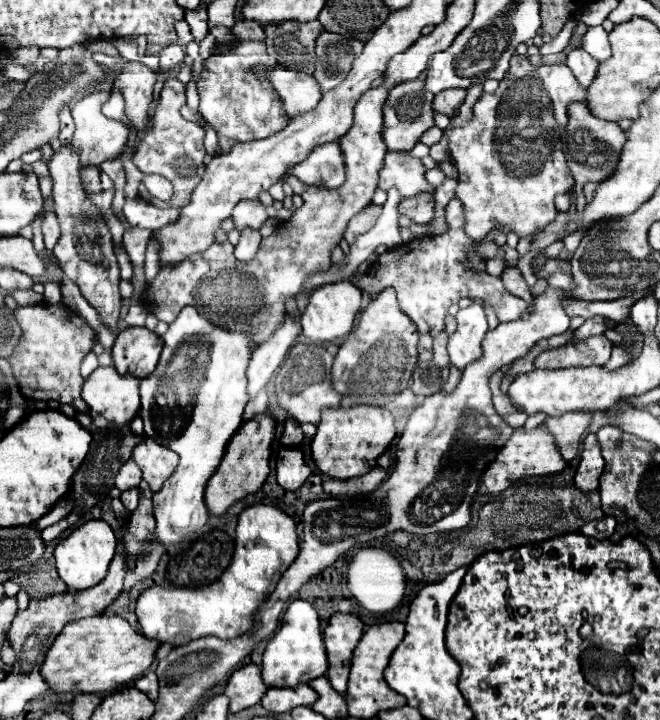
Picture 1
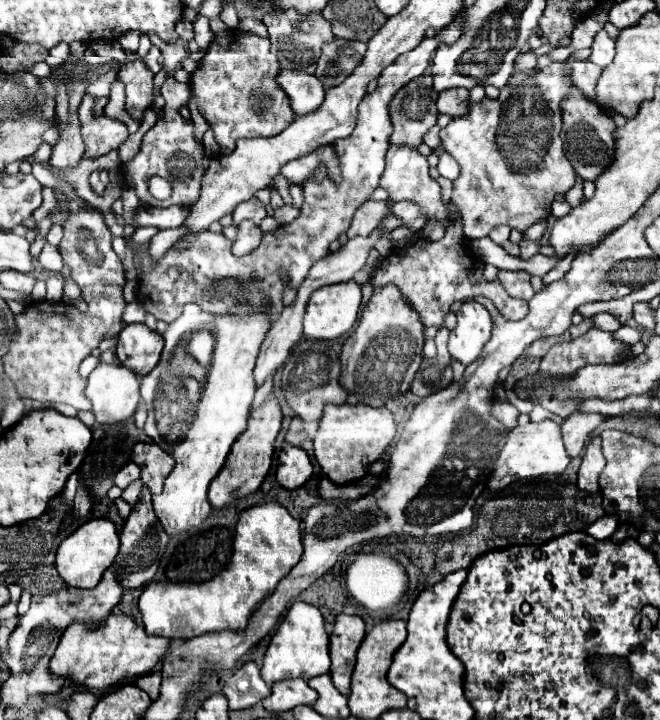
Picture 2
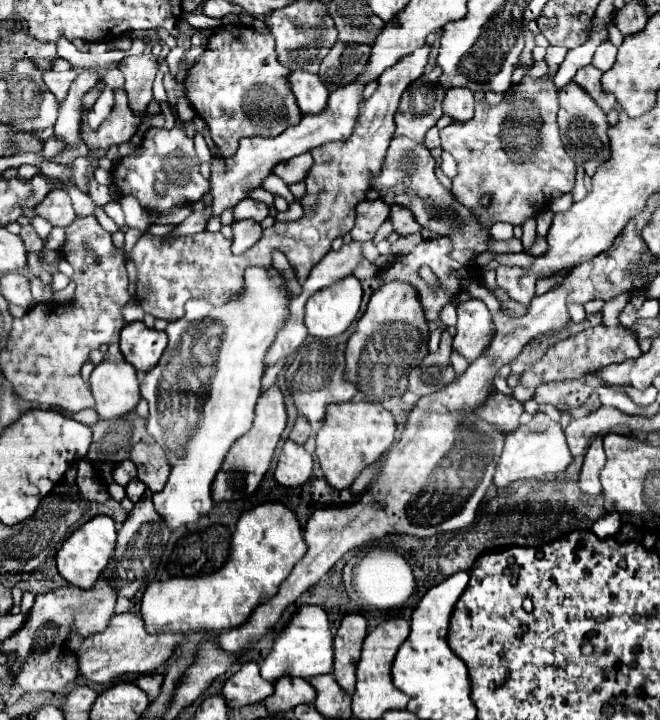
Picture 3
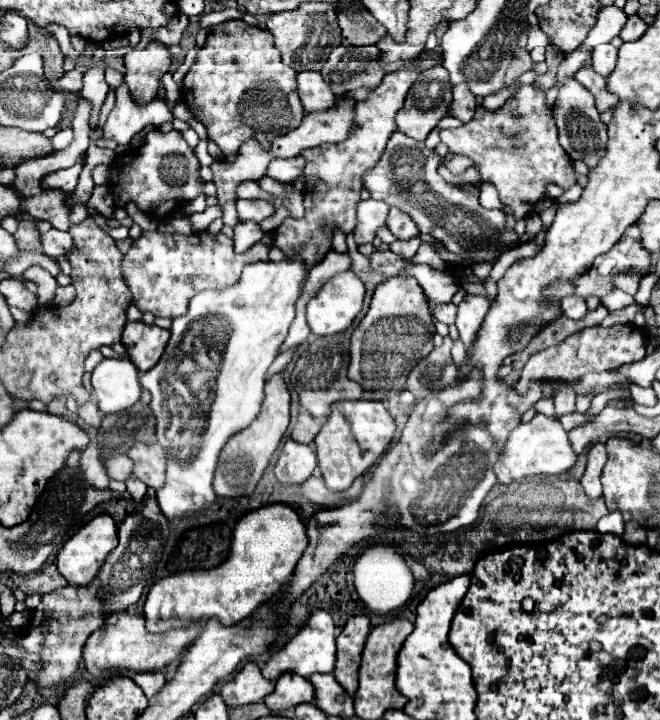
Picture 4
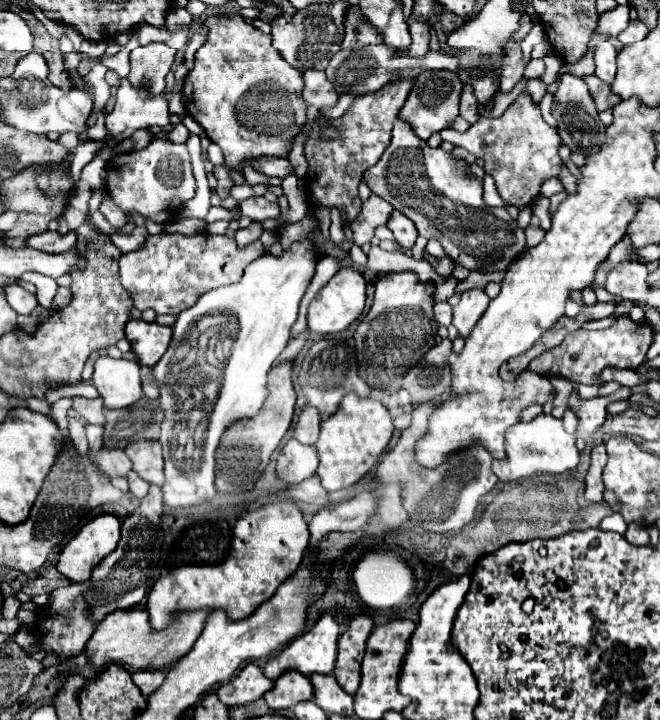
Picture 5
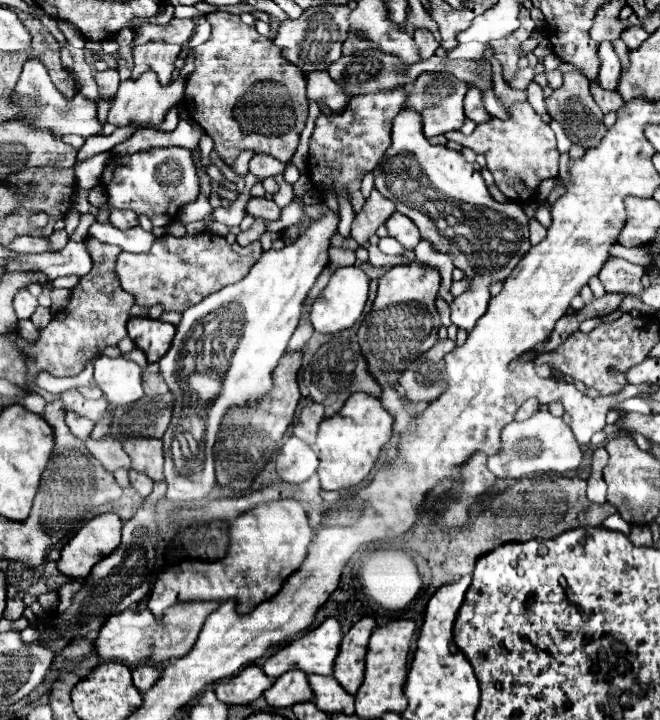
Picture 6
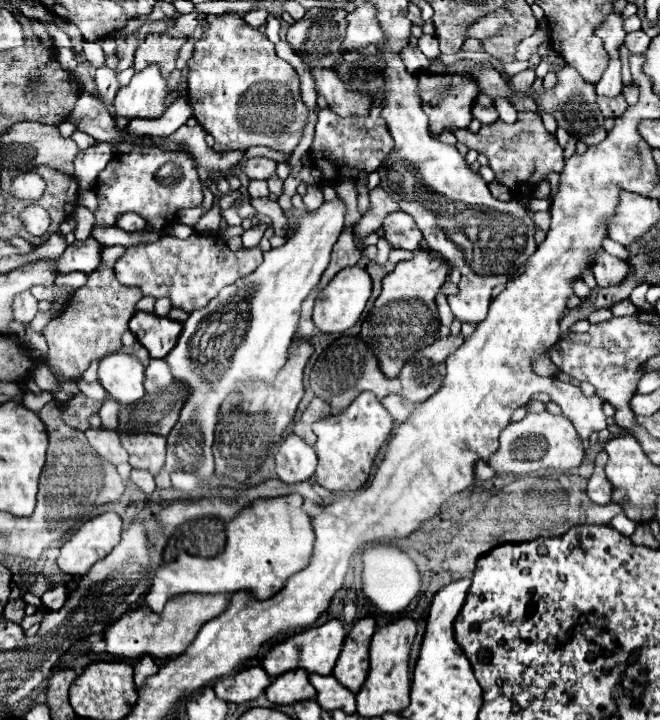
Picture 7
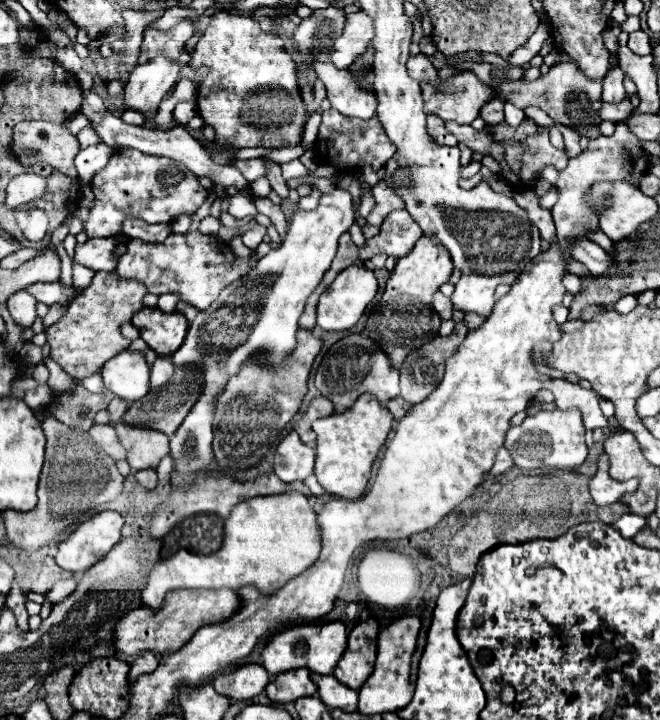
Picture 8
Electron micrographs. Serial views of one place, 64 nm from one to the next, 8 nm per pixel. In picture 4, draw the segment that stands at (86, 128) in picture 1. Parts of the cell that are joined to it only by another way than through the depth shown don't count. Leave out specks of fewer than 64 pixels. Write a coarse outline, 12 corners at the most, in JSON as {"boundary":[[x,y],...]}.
{"boundary":[[124,82],[104,138],[128,144],[144,128],[172,122],[160,98],[140,106]]}

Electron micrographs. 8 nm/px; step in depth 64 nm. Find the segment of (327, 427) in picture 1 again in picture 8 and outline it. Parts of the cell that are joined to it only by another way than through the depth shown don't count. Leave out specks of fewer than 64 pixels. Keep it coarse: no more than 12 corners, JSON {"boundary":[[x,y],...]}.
{"boundary":[[362,394],[312,424],[318,484],[360,498],[392,430],[390,410]]}

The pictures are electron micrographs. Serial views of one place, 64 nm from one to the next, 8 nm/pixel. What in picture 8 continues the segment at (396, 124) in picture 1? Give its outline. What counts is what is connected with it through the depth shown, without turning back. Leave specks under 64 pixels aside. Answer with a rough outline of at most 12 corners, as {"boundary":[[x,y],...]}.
{"boundary":[[466,70],[444,78],[440,90],[422,86],[426,114],[470,124],[488,84]]}

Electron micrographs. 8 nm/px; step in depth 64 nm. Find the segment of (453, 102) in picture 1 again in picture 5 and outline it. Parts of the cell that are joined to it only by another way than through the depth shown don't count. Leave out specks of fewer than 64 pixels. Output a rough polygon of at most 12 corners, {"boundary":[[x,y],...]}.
{"boundary":[[470,84],[460,98],[460,116],[470,124],[478,120],[478,100]]}

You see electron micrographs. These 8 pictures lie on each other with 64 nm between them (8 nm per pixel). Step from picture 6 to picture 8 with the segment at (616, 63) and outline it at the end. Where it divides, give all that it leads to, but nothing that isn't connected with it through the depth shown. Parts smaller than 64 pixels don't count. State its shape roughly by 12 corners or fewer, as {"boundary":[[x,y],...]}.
{"boundary":[[620,68],[604,76],[602,100],[618,104],[626,98]]}

